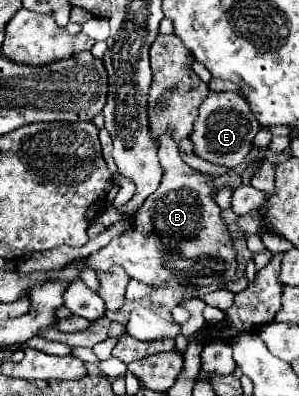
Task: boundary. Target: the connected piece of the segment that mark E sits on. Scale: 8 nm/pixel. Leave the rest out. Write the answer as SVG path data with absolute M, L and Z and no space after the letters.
M210 92L208 98L200 106L200 116L194 124L194 134L190 136L190 140L194 142L194 146L196 146L194 152L200 158L204 158L212 164L236 168L244 160L244 156L250 152L252 138L256 136L258 130L260 130L260 124L240 94Z

